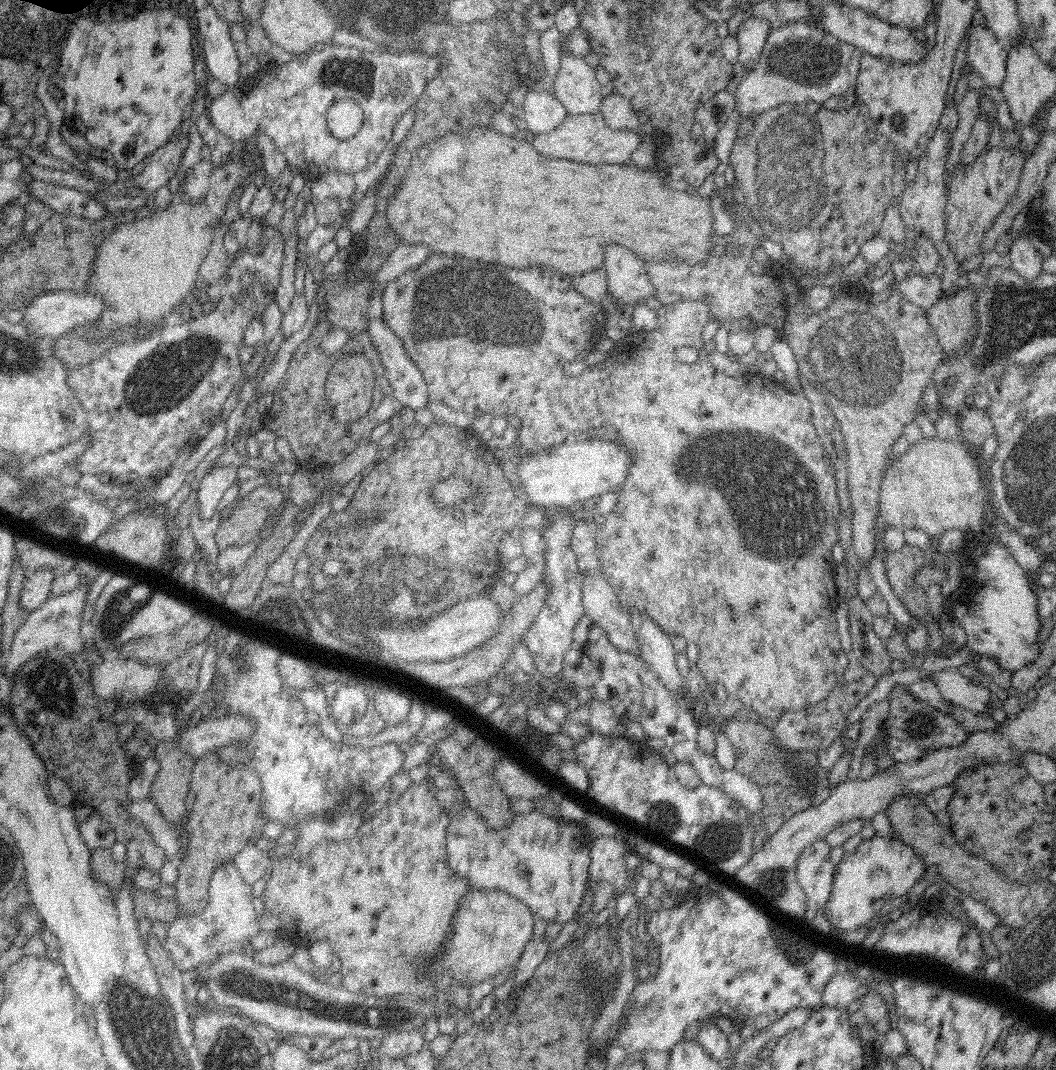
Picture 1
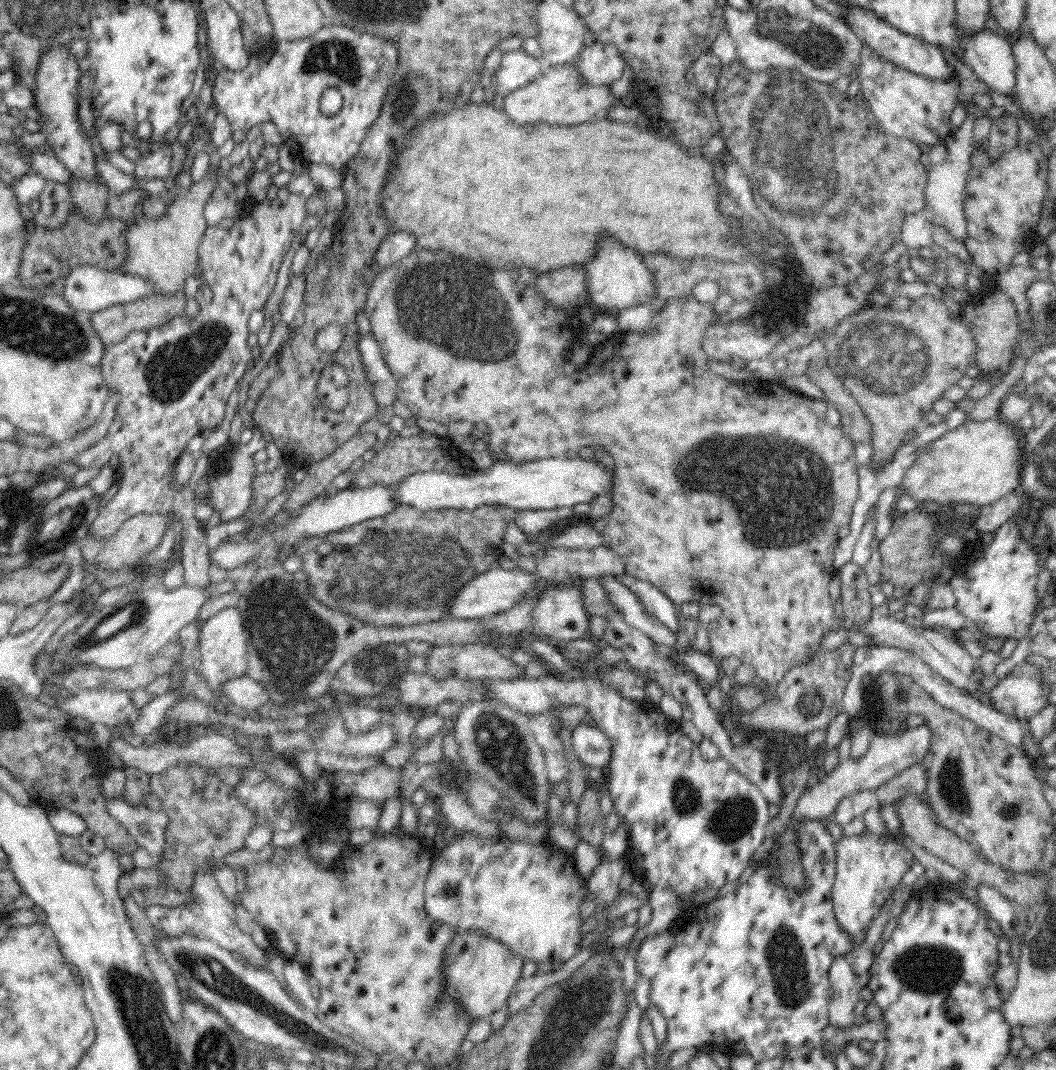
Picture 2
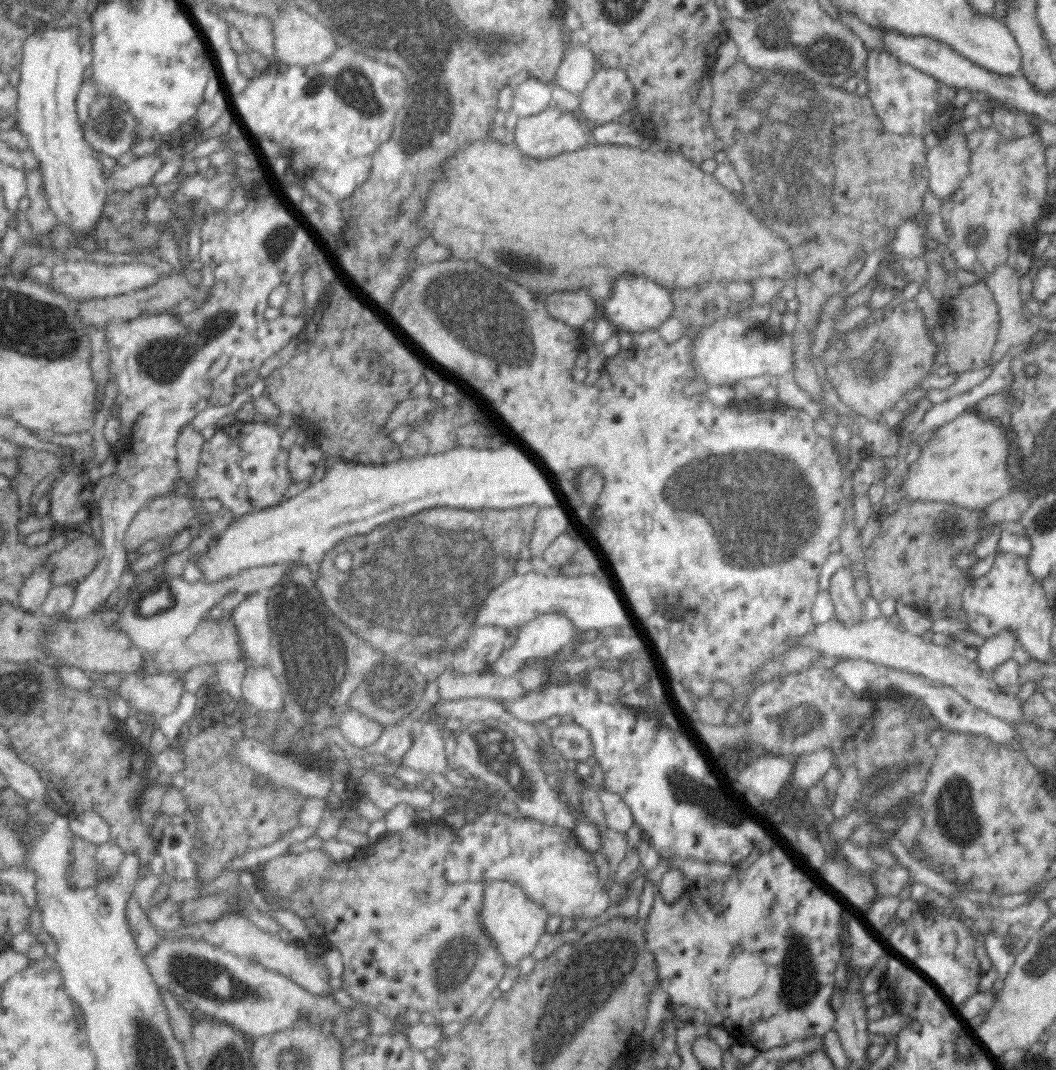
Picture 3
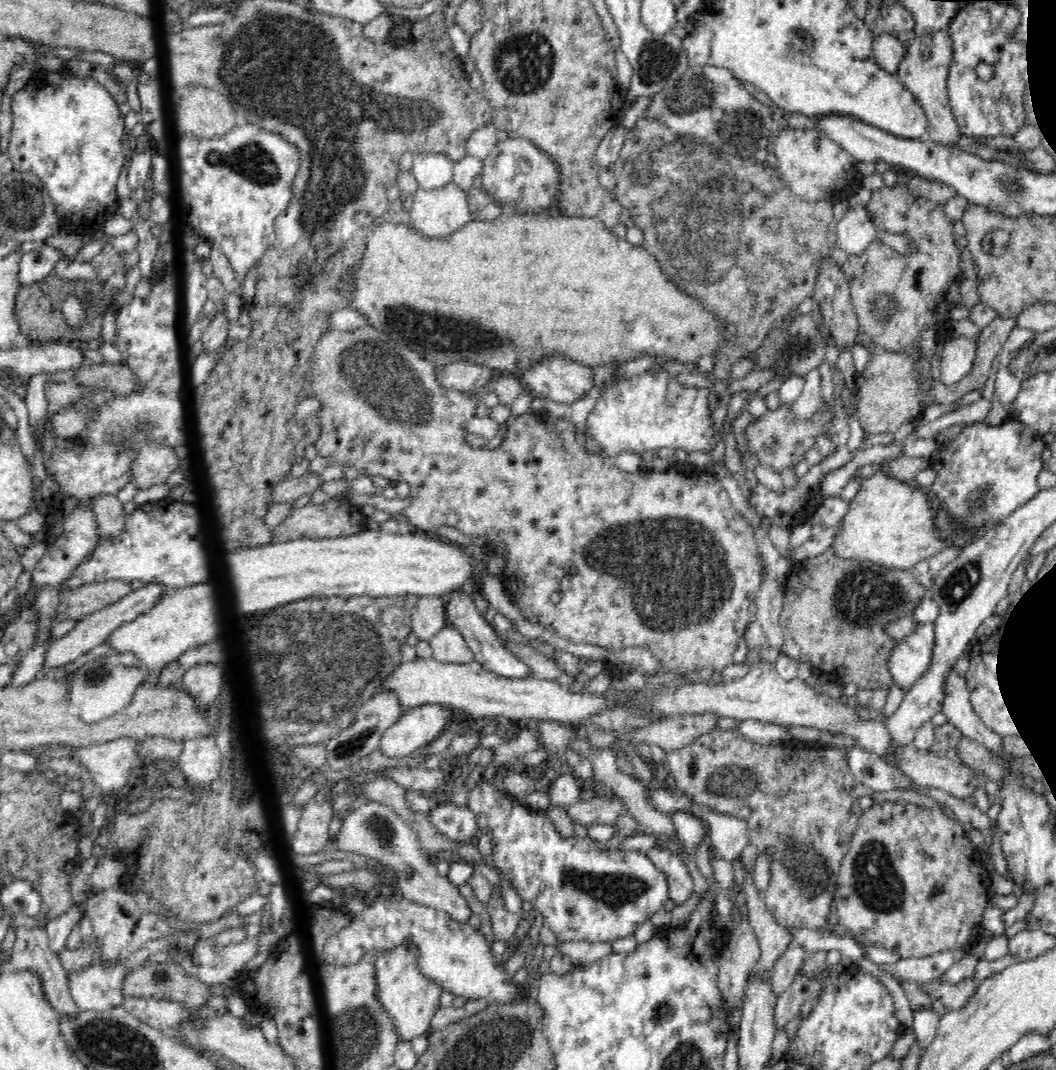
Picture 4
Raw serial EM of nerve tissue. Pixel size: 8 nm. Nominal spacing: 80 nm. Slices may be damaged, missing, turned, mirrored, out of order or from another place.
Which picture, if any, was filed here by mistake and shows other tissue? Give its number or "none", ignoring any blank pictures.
none

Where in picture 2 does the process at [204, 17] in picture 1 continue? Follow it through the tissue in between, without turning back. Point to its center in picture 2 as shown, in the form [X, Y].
[225, 40]

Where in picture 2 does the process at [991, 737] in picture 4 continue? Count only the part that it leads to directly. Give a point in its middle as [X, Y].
[997, 593]

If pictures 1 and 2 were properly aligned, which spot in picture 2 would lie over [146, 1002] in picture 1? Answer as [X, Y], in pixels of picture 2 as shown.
[133, 972]

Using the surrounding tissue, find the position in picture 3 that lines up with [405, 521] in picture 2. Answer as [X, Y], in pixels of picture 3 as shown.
[433, 516]

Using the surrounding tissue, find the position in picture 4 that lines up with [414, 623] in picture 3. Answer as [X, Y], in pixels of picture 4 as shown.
[286, 708]

